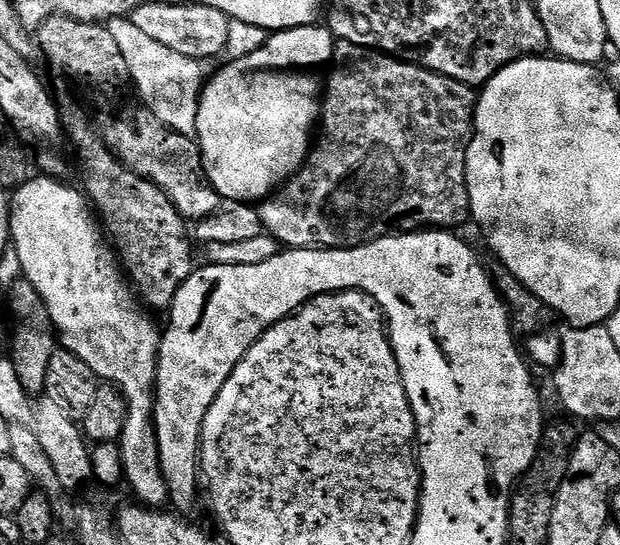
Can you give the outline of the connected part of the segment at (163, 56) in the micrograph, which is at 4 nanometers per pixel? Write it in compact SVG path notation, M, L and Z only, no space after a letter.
M129 18L110 20L107 24L109 34L121 46L121 54L125 57L125 66L129 66L131 84L139 91L142 107L148 108L153 115L161 118L169 130L177 130L177 134L195 136L197 130L197 114L199 99L203 97L205 87L204 65L193 58L185 58L185 54L177 54L177 50L169 50L154 38L146 34Z

